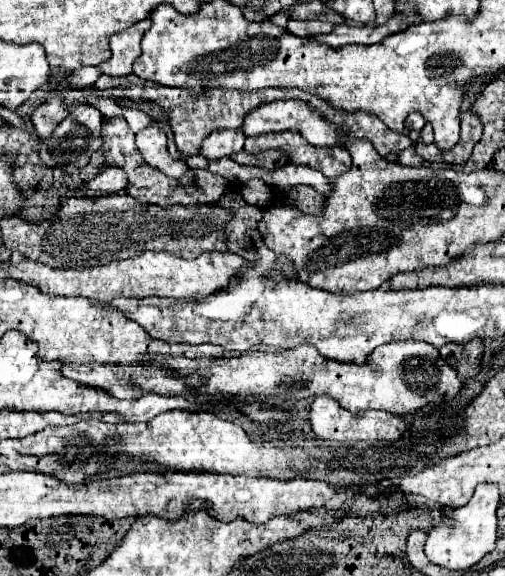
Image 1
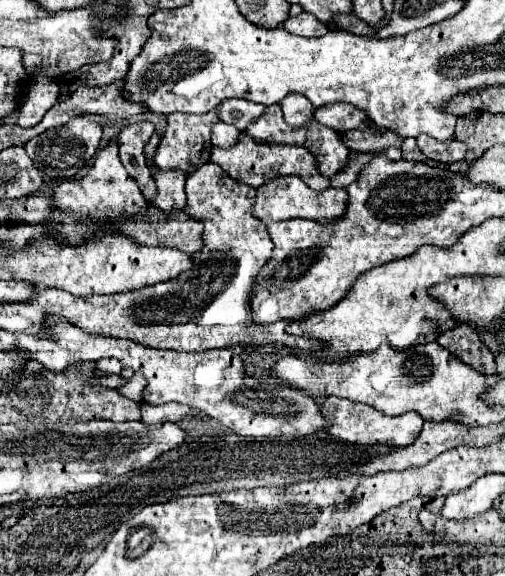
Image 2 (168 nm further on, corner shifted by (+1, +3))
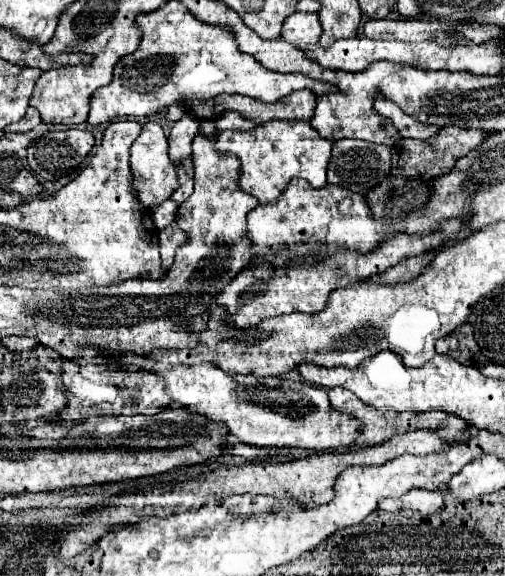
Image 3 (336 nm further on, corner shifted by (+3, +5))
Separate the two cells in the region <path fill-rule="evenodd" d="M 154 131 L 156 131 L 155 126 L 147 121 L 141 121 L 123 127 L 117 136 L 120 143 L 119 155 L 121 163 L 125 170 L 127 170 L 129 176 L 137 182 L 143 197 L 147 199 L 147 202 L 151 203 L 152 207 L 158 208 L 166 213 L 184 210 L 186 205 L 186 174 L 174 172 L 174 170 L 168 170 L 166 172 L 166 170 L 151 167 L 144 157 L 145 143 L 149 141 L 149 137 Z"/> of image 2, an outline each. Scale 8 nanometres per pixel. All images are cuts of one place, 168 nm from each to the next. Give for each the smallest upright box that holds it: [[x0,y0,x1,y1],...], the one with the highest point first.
[[117,121,157,203],[150,167,186,213]]

